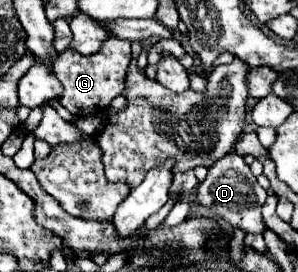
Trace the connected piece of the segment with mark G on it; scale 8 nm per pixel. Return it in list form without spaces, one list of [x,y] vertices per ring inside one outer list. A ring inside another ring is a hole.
[[[118,37],[106,39],[104,47],[98,53],[86,57],[76,53],[74,49],[66,49],[64,53],[60,53],[54,65],[54,73],[64,87],[60,95],[60,103],[74,117],[102,113],[110,105],[110,101],[124,89],[124,75],[128,65],[130,65],[130,43]]]

